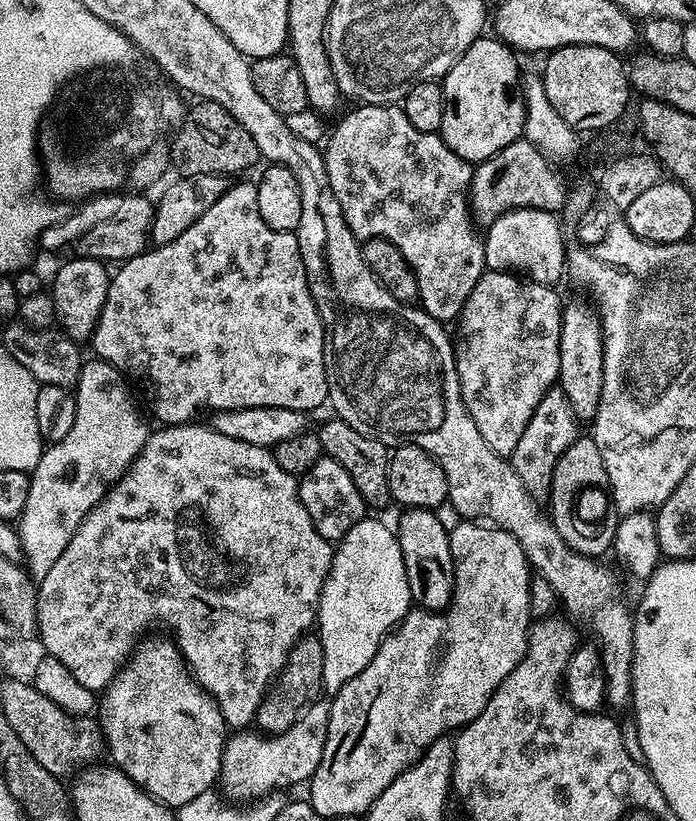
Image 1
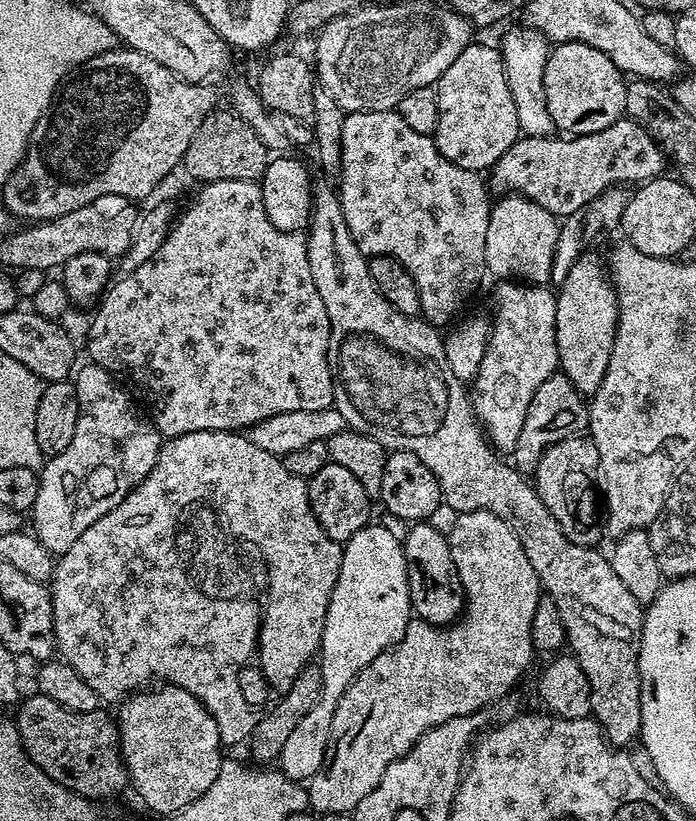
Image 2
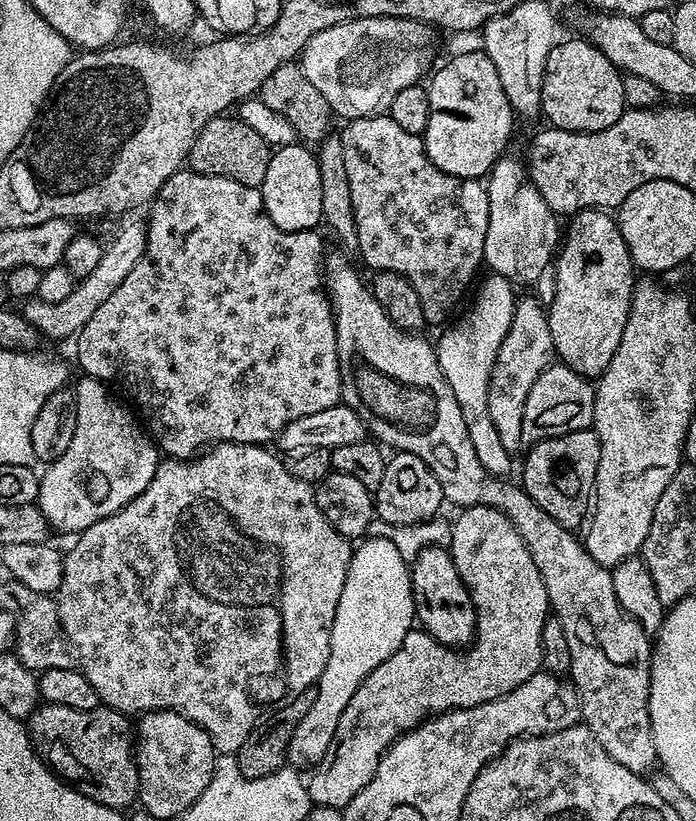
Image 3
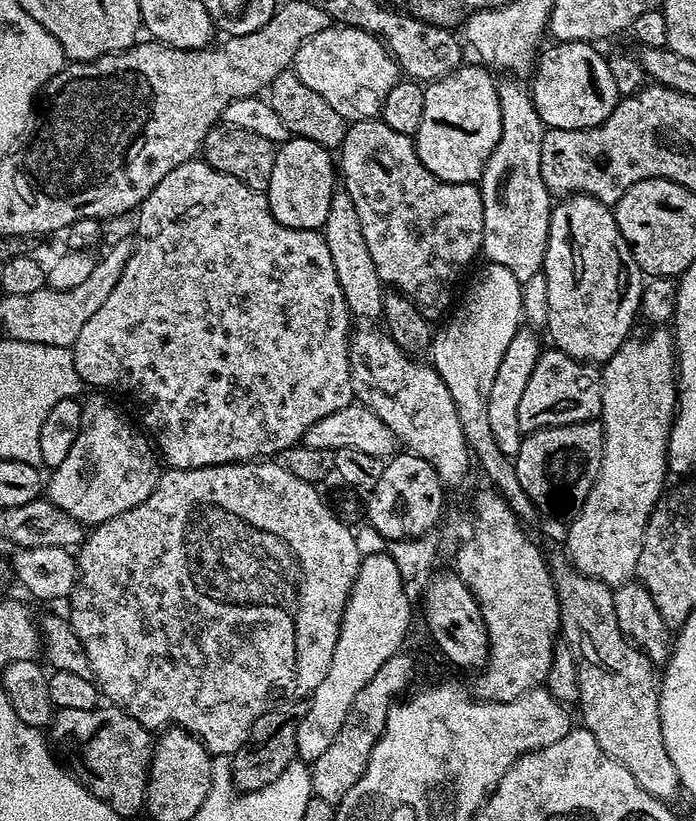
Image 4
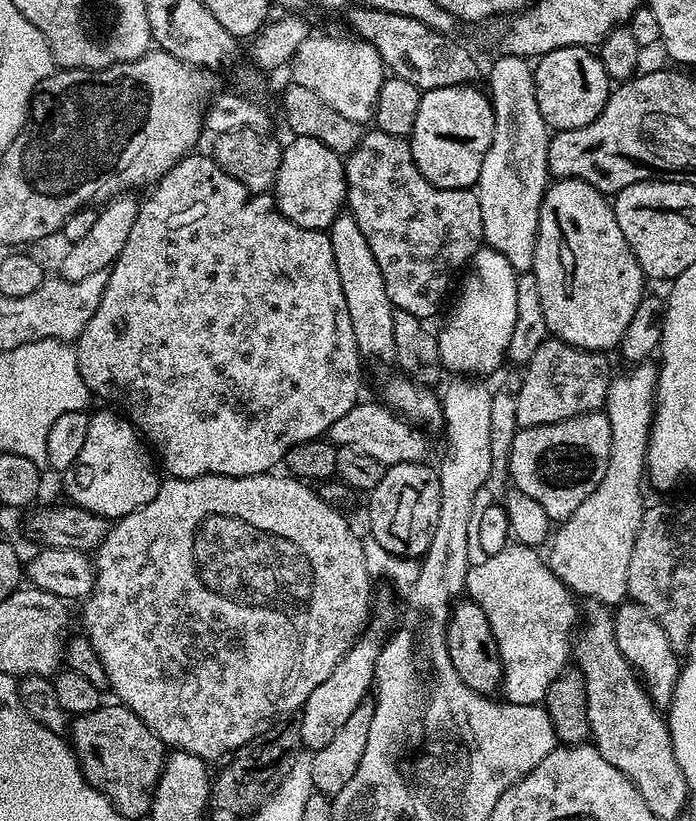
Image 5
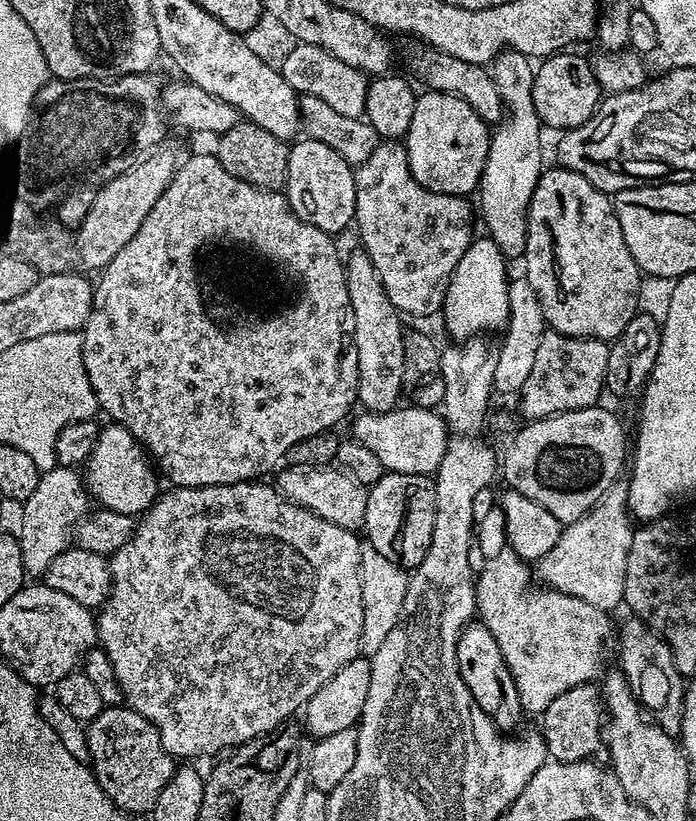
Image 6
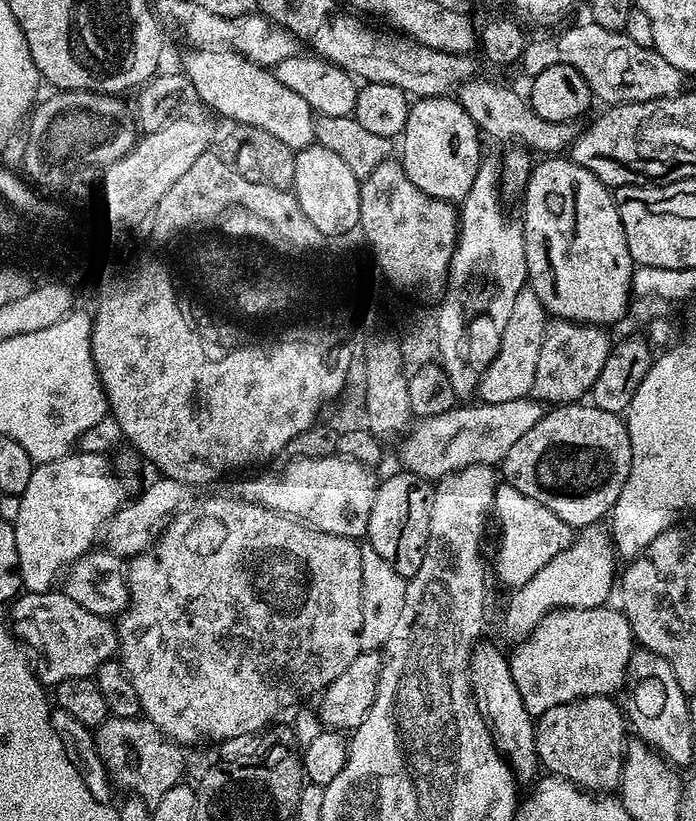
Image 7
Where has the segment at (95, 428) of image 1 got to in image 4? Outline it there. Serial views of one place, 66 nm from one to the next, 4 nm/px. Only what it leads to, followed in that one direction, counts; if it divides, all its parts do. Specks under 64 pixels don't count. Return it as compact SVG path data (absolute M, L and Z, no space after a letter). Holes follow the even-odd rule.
M92 394L92 397L90 397L89 400L85 399L83 401L84 413L82 414L82 430L78 430L78 438L74 438L74 446L70 446L70 454L66 454L66 459L62 461L62 466L51 469L49 476L52 477L50 477L49 480L47 477L46 480L47 499L51 500L52 504L56 506L58 510L62 510L68 514L70 518L74 518L79 524L85 526L101 524L110 518L114 518L118 514L122 514L126 510L130 510L134 506L138 506L142 502L146 502L146 498L150 498L150 494L154 490L154 486L158 479L158 467L156 468L156 460L158 464L158 456L154 451L153 445L150 443L149 437L145 435L145 433L141 431L131 419L128 421L127 418L124 417L123 414L120 413L119 410L107 399L111 400L104 394Z

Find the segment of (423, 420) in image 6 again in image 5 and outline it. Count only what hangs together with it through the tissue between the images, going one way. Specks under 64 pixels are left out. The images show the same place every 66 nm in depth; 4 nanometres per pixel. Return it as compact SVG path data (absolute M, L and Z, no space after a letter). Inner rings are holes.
M357 402L353 408L346 410L346 414L342 414L342 418L338 418L338 422L334 422L332 428L328 429L326 436L331 443L337 448L353 448L362 454L370 454L370 458L385 466L402 462L420 462L427 457L424 455L428 452L428 440L417 425L405 420L383 403L364 403Z

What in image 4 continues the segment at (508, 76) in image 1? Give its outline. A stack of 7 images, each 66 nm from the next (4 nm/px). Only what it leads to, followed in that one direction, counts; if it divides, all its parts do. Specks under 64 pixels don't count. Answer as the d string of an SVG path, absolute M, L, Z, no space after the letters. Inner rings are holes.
M467 64L424 88L422 126L414 137L416 153L422 166L442 182L476 184L502 134L497 81L492 80L493 73L487 67Z

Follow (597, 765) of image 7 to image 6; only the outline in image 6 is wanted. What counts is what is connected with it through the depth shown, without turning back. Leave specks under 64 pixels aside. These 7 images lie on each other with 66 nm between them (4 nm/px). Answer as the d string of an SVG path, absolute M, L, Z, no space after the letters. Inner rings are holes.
M595 683L579 684L566 694L558 694L544 712L539 713L538 731L543 736L548 755L553 760L562 762L578 762L579 760L592 760L595 752L605 747L604 726L606 713L604 702L600 699L600 690Z

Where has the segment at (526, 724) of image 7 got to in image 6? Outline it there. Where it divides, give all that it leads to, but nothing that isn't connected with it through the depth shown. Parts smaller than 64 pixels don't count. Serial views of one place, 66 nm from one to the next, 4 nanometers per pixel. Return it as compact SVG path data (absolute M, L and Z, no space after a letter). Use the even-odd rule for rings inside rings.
M470 622L460 631L454 655L458 674L462 682L466 682L466 690L470 690L478 707L496 723L497 728L512 730L522 717L520 695L514 686L510 666L506 666L506 658L502 658L499 640L494 638L494 634L490 634L483 622Z

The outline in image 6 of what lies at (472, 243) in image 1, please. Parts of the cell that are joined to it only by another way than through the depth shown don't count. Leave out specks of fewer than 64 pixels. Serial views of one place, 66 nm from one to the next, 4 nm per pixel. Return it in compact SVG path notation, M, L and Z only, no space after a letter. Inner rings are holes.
M384 140L377 143L376 149L370 158L366 158L366 162L362 162L356 169L356 218L354 228L360 231L359 243L362 245L365 254L370 258L370 262L374 262L374 270L378 270L378 278L382 282L382 286L386 286L386 298L390 298L390 302L394 302L394 306L405 317L408 316L432 316L441 311L444 307L444 299L446 298L447 287L450 286L451 276L454 274L455 267L462 259L467 248L471 246L474 239L472 232L472 212L474 216L474 208L468 205L469 201L462 196L451 196L450 194L438 194L432 192L429 188L423 188L414 178L414 174L408 165L408 149L403 143L395 140Z

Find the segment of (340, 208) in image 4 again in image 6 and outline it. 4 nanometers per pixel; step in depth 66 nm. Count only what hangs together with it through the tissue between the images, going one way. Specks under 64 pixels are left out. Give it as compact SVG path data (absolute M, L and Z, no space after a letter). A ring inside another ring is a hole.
M356 246L352 253L347 253L344 260L344 273L346 274L346 290L348 291L348 301L354 314L354 346L358 354L358 390L356 391L359 403L370 412L391 412L397 407L404 390L404 379L402 370L404 369L404 334L406 331L405 321L402 313L386 298L386 286L378 278L378 270L374 270L374 262L365 254L363 247Z

